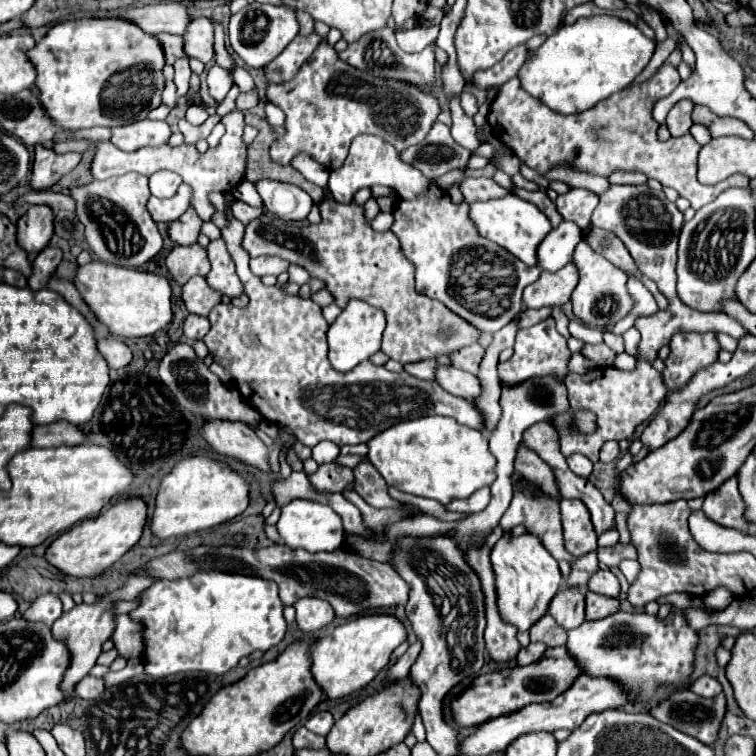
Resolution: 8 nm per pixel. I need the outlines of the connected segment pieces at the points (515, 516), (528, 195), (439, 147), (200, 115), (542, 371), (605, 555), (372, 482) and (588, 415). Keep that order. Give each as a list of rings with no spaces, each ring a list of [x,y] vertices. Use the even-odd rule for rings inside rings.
[[[516,490],[508,512],[500,520],[504,536],[510,538],[512,528],[518,524],[524,524],[528,528],[528,532],[540,536],[546,550],[556,560],[566,560],[570,564],[576,560],[564,548],[562,526],[560,526],[560,506],[554,500],[546,500],[546,498],[536,500],[536,498],[522,494],[520,490]]]
[[[516,188],[516,196],[520,196],[520,198],[528,200],[528,202],[532,202],[532,204],[536,204],[536,206],[538,206],[546,216],[548,216],[548,220],[552,222],[552,226],[554,226],[554,228],[562,222],[562,216],[558,214],[558,210],[556,210],[554,202],[546,196],[546,192],[542,192],[542,190],[530,192],[530,190],[524,190],[524,188]]]
[[[436,122],[428,136],[412,148],[404,148],[400,158],[418,168],[424,176],[440,178],[452,170],[466,170],[470,152],[452,140],[446,124]]]
[[[192,104],[192,106],[188,108],[188,112],[186,112],[186,120],[188,120],[190,124],[196,124],[196,126],[200,126],[202,122],[206,122],[206,118],[208,118],[206,106],[196,106],[196,104]]]
[[[548,318],[532,328],[524,328],[516,336],[514,344],[514,354],[510,360],[498,364],[498,374],[502,384],[516,384],[522,380],[528,380],[532,376],[546,376],[546,374],[556,374],[564,378],[568,374],[566,364],[570,358],[570,350],[566,346],[566,338],[562,338],[554,326],[554,318]]]
[[[616,544],[616,546],[612,546],[612,548],[598,548],[598,560],[602,562],[602,564],[606,564],[608,568],[612,568],[612,566],[618,566],[624,558],[634,558],[634,548],[632,548],[632,544],[628,544],[628,546],[624,546],[624,544]]]
[[[360,462],[354,468],[354,478],[356,478],[356,492],[374,508],[392,508],[398,506],[396,500],[388,496],[388,486],[380,472],[370,464],[370,462]]]
[[[578,412],[576,414],[576,426],[578,426],[578,430],[580,432],[594,432],[594,428],[596,428],[596,422],[594,422],[596,418],[594,418],[594,414],[592,412]]]

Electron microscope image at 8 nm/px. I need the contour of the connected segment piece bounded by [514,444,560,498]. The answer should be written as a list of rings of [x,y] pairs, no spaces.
[[[520,444],[518,452],[516,452],[516,460],[514,460],[514,468],[516,472],[520,472],[522,476],[528,476],[528,480],[534,480],[538,482],[544,492],[548,492],[550,496],[558,498],[558,490],[556,490],[556,484],[554,484],[554,474],[550,470],[550,466],[536,454],[532,452],[530,448],[526,448],[524,444]]]

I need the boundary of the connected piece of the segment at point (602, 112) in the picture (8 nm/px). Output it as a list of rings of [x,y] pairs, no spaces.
[[[666,62],[646,82],[624,88],[584,112],[564,116],[560,112],[552,112],[546,104],[540,104],[534,96],[528,96],[528,92],[520,88],[520,78],[514,76],[500,86],[498,98],[492,100],[488,124],[492,126],[494,138],[506,144],[526,166],[542,176],[560,164],[568,164],[574,172],[598,176],[610,176],[614,172],[642,172],[648,178],[658,180],[662,186],[674,188],[682,198],[690,200],[694,210],[700,210],[728,188],[748,187],[750,179],[734,174],[716,186],[704,186],[696,180],[700,144],[694,136],[688,132],[678,138],[668,138],[666,142],[658,140],[658,122],[652,116],[652,104],[668,96],[678,84],[680,76],[676,66]]]

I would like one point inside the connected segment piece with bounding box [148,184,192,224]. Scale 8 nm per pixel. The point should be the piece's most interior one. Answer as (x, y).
(167, 210)

